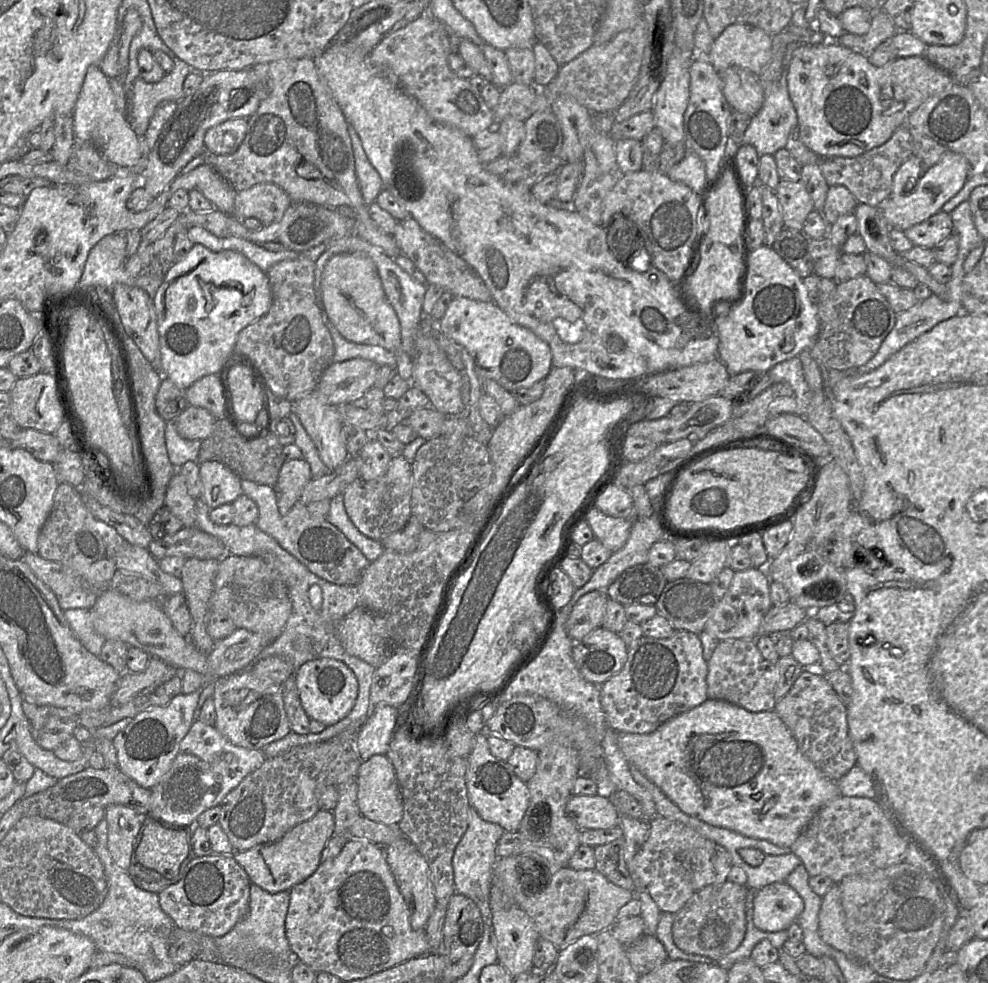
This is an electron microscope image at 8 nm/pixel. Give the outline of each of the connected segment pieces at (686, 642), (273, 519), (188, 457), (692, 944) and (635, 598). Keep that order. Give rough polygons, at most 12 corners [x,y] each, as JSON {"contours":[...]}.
{"contours":[[[699,635],[642,636],[599,686],[607,726],[648,734],[702,704]],[[242,479],[256,526],[312,573],[358,584],[370,561],[299,501],[278,510],[273,486]],[[176,418],[166,422],[165,440],[176,468],[197,461],[202,441],[181,437]],[[748,887],[694,892],[674,914],[675,945],[718,961],[746,934]],[[649,562],[626,569],[606,594],[623,606],[655,605],[668,581]]]}

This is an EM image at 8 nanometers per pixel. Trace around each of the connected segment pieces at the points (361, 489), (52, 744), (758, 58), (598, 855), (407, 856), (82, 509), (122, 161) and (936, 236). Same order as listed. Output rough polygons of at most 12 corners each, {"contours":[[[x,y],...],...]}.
{"contours":[[[392,457],[381,477],[343,491],[349,519],[381,541],[411,513],[412,468]],[[40,706],[29,721],[36,743],[53,751],[73,736],[78,714]],[[732,24],[705,57],[720,73],[731,66],[756,76],[772,54],[772,35]],[[625,839],[595,846],[595,869],[634,892]],[[407,837],[384,847],[410,911],[425,929],[436,907],[430,868]],[[58,483],[38,556],[105,586],[128,542]],[[99,65],[87,69],[73,110],[76,141],[112,165],[147,158]],[[943,210],[903,231],[933,249],[954,232]]]}

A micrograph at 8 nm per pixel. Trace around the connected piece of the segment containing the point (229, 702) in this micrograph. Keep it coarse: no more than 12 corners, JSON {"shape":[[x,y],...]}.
{"shape":[[251,669],[214,683],[214,726],[261,750],[291,732],[281,685]]}

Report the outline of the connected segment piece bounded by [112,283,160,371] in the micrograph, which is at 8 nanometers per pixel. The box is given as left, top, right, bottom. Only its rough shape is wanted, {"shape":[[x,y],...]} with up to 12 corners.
{"shape":[[122,283],[112,289],[122,325],[160,371],[152,298]]}

